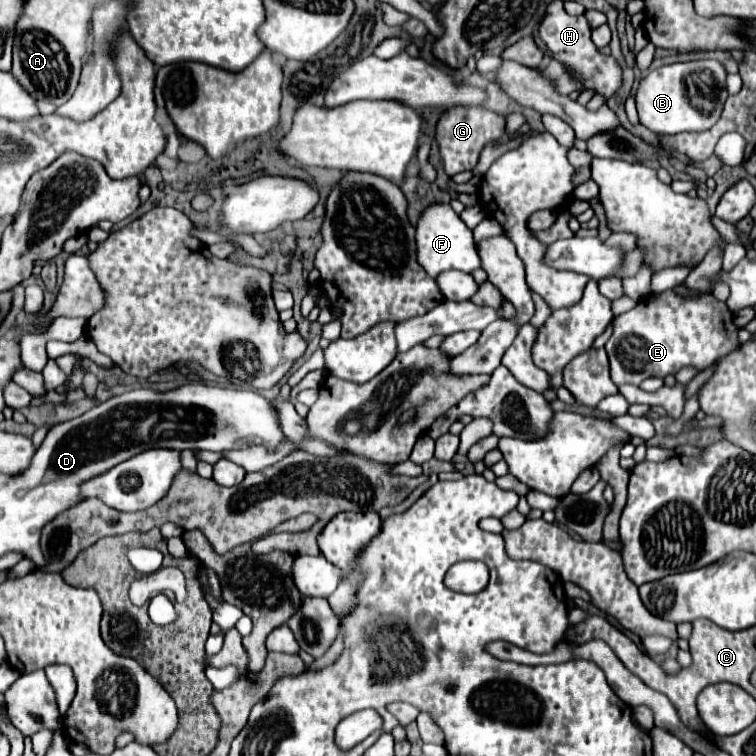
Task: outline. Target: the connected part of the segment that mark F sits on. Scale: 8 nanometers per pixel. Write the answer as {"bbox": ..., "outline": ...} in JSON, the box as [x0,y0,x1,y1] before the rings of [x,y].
{"bbox":[416,204,482,278],"outline":[[[432,204],[422,212],[420,222],[416,226],[416,242],[418,242],[418,262],[432,278],[438,278],[446,270],[460,270],[472,274],[476,268],[482,266],[476,244],[472,240],[472,230],[450,208],[450,204]]]}

